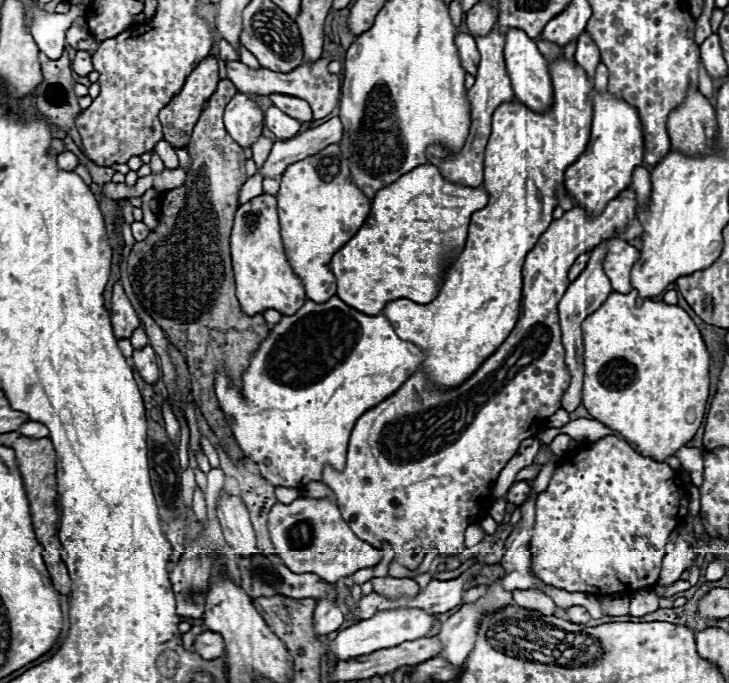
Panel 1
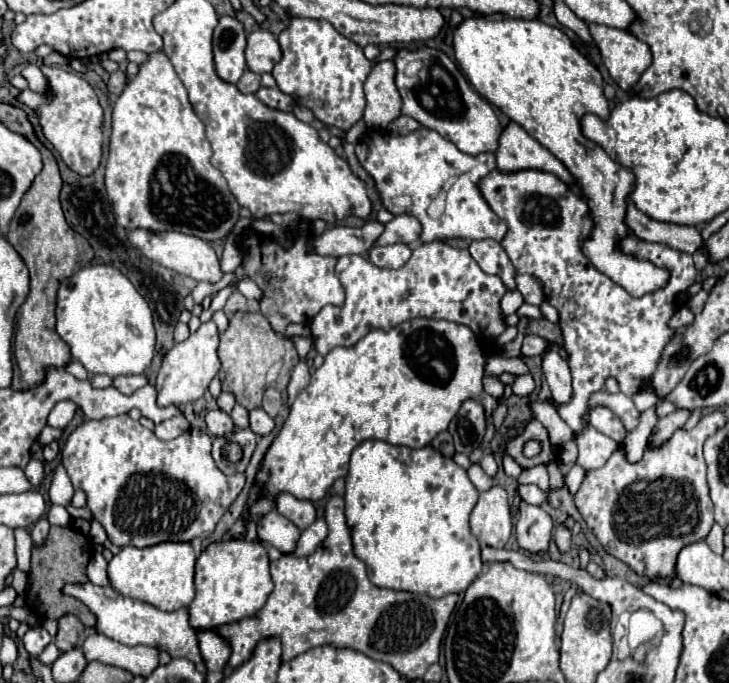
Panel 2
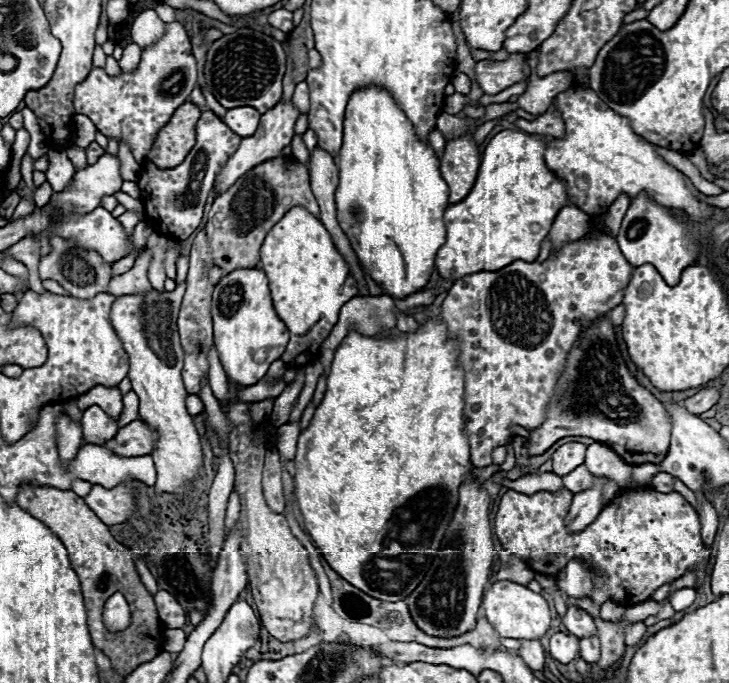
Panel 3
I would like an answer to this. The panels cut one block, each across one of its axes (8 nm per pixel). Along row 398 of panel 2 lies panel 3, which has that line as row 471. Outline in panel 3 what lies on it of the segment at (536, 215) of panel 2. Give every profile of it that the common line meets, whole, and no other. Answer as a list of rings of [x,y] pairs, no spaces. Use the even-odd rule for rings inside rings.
[[[578,466],[574,468],[572,472],[568,472],[566,476],[562,476],[564,480],[564,486],[570,490],[570,492],[580,492],[584,488],[588,488],[588,484],[592,484],[592,474],[586,470],[586,466]]]

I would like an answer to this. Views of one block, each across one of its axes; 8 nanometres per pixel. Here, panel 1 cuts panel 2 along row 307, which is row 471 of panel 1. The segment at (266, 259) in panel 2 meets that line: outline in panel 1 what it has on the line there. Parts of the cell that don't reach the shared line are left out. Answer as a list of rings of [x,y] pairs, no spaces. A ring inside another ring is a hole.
[[[332,296],[322,304],[306,300],[296,314],[282,316],[250,358],[250,364],[242,374],[240,388],[232,384],[226,368],[222,366],[216,370],[214,386],[220,408],[232,426],[232,434],[240,444],[240,450],[258,464],[260,474],[272,486],[302,488],[310,482],[324,482],[322,472],[326,464],[334,470],[344,470],[346,450],[336,448],[348,446],[356,420],[392,396],[424,360],[426,352],[412,342],[400,340],[384,314],[368,316],[356,312],[338,296]]]

